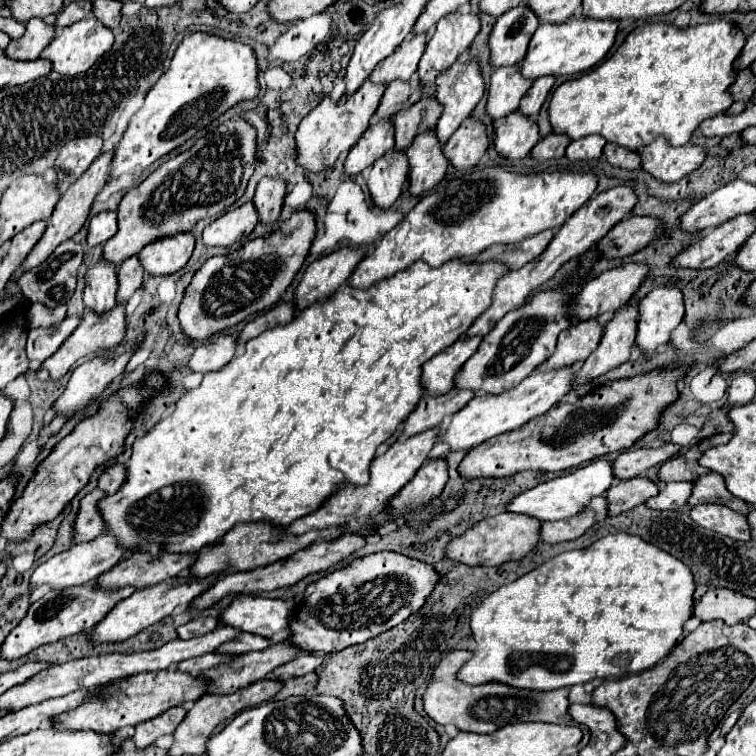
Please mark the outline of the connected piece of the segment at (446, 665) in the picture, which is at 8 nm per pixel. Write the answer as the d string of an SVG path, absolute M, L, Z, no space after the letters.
M452 651L448 653L434 669L434 677L424 693L424 709L426 713L440 725L454 723L460 731L472 733L494 733L508 723L524 723L524 721L548 721L548 723L566 723L570 719L568 693L570 687L560 687L554 691L530 691L518 689L504 683L482 683L468 685L458 679L458 671L472 657L472 651Z

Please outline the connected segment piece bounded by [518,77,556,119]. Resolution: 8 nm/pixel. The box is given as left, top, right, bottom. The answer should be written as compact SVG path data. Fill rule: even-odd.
M544 77L544 79L536 79L534 83L532 83L532 87L524 93L524 97L520 99L520 105L518 105L518 113L522 113L524 117L528 117L528 119L536 119L536 115L538 115L538 111L540 111L540 107L542 107L542 103L544 103L544 99L546 99L546 95L548 95L548 91L552 89L552 85L554 85L554 77Z

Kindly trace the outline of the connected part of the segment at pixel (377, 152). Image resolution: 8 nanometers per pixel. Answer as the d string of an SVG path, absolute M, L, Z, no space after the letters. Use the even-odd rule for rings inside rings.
M392 121L390 123L372 123L368 131L362 135L358 145L352 147L344 161L344 175L356 177L366 171L376 159L386 155L394 147Z

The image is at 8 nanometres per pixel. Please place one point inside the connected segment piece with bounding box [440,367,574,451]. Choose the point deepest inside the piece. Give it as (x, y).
(486, 416)

